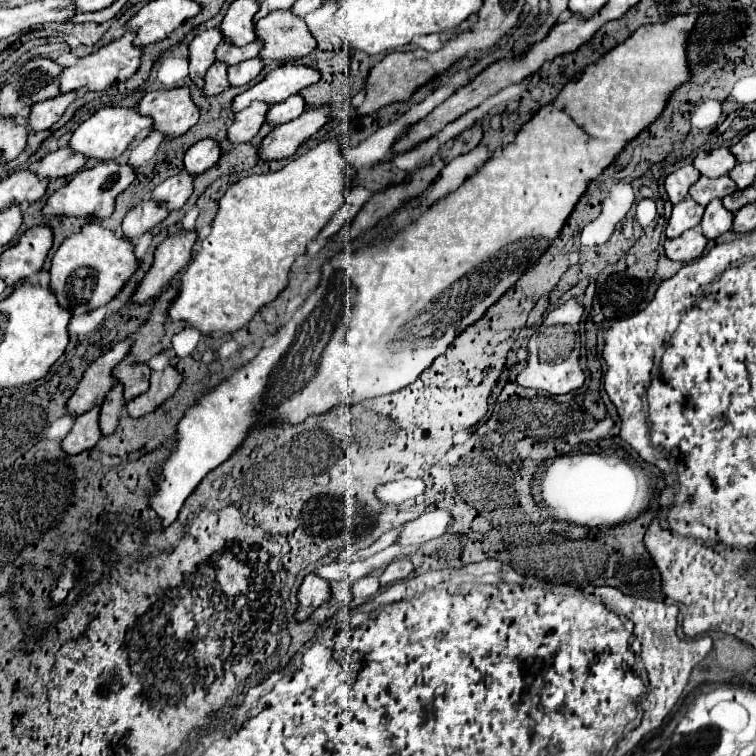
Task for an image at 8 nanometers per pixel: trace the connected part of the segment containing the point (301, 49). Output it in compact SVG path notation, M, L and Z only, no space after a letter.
M291 10L269 12L255 24L255 32L257 38L265 42L259 52L263 60L299 60L317 46L305 20L295 16Z

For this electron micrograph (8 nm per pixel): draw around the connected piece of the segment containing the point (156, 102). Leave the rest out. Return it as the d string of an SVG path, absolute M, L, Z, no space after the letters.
M187 86L147 92L139 102L139 114L149 114L153 128L167 136L181 136L199 120L199 108L191 100Z

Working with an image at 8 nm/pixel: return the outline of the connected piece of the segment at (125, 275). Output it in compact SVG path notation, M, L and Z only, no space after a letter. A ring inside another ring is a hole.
M99 222L85 224L77 234L63 240L51 260L51 286L63 308L71 314L83 314L111 302L129 278L139 268L139 258L133 252L133 242L103 228Z

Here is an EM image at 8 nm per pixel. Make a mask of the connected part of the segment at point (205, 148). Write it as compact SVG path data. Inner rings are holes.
M199 140L185 154L185 170L193 176L203 174L207 168L217 164L221 156L221 146L217 140Z

